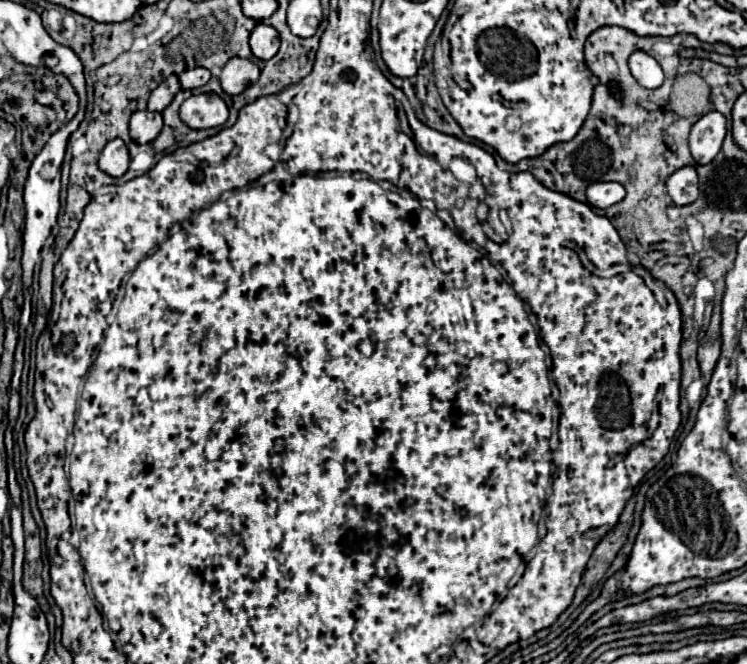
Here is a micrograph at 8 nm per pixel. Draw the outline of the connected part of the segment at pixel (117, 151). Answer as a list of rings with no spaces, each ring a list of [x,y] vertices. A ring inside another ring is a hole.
[[[114,139],[106,143],[98,161],[100,169],[110,177],[122,177],[128,171],[128,163],[130,163],[130,157],[122,139]]]

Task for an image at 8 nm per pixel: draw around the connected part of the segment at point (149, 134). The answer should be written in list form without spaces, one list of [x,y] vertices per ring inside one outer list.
[[[136,111],[130,119],[130,137],[138,143],[150,143],[162,131],[162,115],[152,111]]]

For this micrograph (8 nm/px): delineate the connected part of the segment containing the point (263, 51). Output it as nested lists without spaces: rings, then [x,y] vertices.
[[[262,21],[256,23],[256,27],[252,29],[252,35],[250,35],[250,49],[252,49],[254,57],[268,61],[278,53],[278,47],[280,47],[278,31],[272,25],[266,25]]]

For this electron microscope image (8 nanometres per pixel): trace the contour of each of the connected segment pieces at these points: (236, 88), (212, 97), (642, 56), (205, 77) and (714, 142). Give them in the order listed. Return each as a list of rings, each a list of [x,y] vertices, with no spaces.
[[[232,57],[220,73],[220,83],[222,89],[228,95],[238,95],[244,89],[248,89],[248,85],[254,85],[258,81],[260,69],[258,65],[254,65],[250,59],[242,59],[242,57]]]
[[[200,93],[180,105],[180,119],[190,129],[220,127],[228,119],[228,107],[216,93]]]
[[[636,49],[636,51],[630,55],[628,67],[630,67],[634,79],[636,79],[642,87],[646,87],[646,89],[656,89],[656,87],[660,87],[662,81],[664,81],[664,73],[662,73],[660,63],[658,63],[652,55],[648,55],[646,51],[642,51],[642,49]]]
[[[196,67],[196,69],[190,69],[190,71],[184,71],[178,75],[180,79],[180,85],[182,89],[196,89],[196,87],[202,87],[210,81],[210,71],[204,69],[204,67]]]
[[[710,111],[702,115],[692,125],[690,153],[698,165],[706,165],[718,155],[724,135],[726,135],[726,117],[718,111]]]

